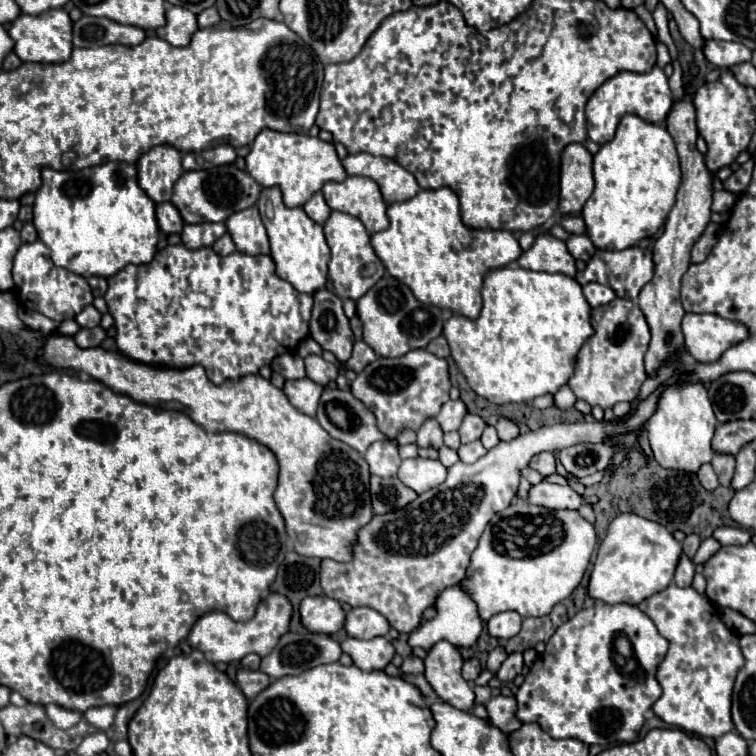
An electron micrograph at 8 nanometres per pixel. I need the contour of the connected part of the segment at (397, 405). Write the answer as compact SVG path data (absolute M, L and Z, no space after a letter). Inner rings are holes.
M422 348L406 352L402 358L376 358L364 372L358 372L350 384L352 394L364 402L376 416L376 424L386 438L396 440L404 430L418 430L424 420L434 418L448 400L450 380L448 362Z

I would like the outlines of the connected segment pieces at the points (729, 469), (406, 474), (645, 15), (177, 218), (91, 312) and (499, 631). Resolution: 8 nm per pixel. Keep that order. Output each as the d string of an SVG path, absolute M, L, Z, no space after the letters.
M716 452L714 460L712 460L712 468L718 474L718 480L722 486L730 486L730 480L734 476L734 456L728 454L720 454Z
M408 458L402 460L398 478L402 484L412 488L414 492L422 494L430 488L436 488L446 478L446 468L440 460L428 460L428 458Z
M640 5L633 9L633 11L641 18L644 22L648 30L655 36L657 33L657 29L655 26L654 19L652 17L652 13L649 12L644 5Z
M170 202L156 206L156 218L158 218L160 230L166 234L180 234L184 228L184 220L182 220L180 212Z
M94 306L84 308L84 310L76 316L76 322L78 322L82 328L94 328L94 326L100 324L100 320L102 320L102 314L100 314Z
M500 612L488 620L488 632L494 638L512 638L520 632L522 616L518 612Z

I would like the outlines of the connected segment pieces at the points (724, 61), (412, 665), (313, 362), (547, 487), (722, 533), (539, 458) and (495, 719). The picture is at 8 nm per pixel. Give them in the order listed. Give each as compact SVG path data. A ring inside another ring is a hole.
M706 40L704 42L704 56L710 64L726 70L736 64L748 62L752 58L752 52L738 42L722 42L722 40Z
M410 654L408 658L404 658L404 664L400 666L400 670L404 674L422 674L424 672L424 662L418 656Z
M310 354L310 356L304 358L304 362L306 362L306 376L310 380L314 380L316 384L326 386L330 380L336 380L336 376L338 376L336 364L326 362L322 356Z
M542 480L540 484L530 486L528 502L550 510L560 510L560 508L576 510L582 506L582 496L572 486L560 486L560 484L550 484Z
M730 526L716 528L712 536L714 536L722 546L726 546L726 544L748 544L748 542L750 542L750 532L748 532L748 530L730 528Z
M540 452L530 460L530 468L538 470L544 476L556 474L556 458L554 458L552 452Z
M492 696L486 702L490 724L500 728L504 734L510 734L520 728L520 720L516 718L518 704L514 696Z

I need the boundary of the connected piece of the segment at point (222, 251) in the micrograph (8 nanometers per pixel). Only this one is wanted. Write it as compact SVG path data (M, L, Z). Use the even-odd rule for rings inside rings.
M224 234L220 240L216 240L216 244L212 246L212 250L214 250L218 256L228 256L228 254L232 254L232 252L236 250L236 246L234 246L232 238L230 238L228 234Z

